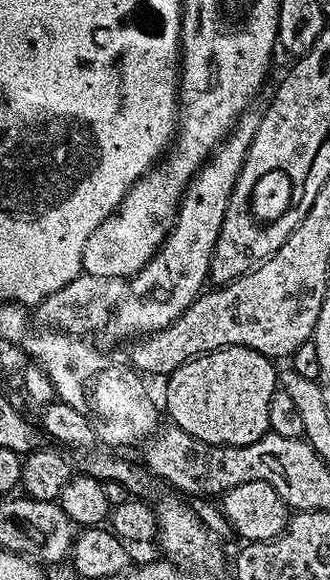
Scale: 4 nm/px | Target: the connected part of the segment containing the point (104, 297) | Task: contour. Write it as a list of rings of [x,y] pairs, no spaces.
[[[81,274],[66,282],[62,290],[54,290],[42,303],[35,305],[34,320],[36,320],[41,329],[51,330],[53,332],[65,332],[68,336],[78,336],[81,338],[91,337],[91,332],[96,332],[107,325],[108,319],[112,317],[112,312],[123,302],[126,295],[126,284],[119,276],[89,276]]]

